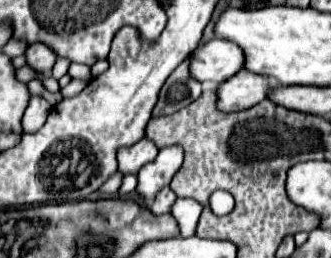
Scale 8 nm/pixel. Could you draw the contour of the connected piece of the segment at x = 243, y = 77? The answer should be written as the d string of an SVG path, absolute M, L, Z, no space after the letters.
M239 71L231 79L223 81L217 89L217 109L223 113L249 109L267 99L267 89L273 85L267 77L257 77L249 71Z

